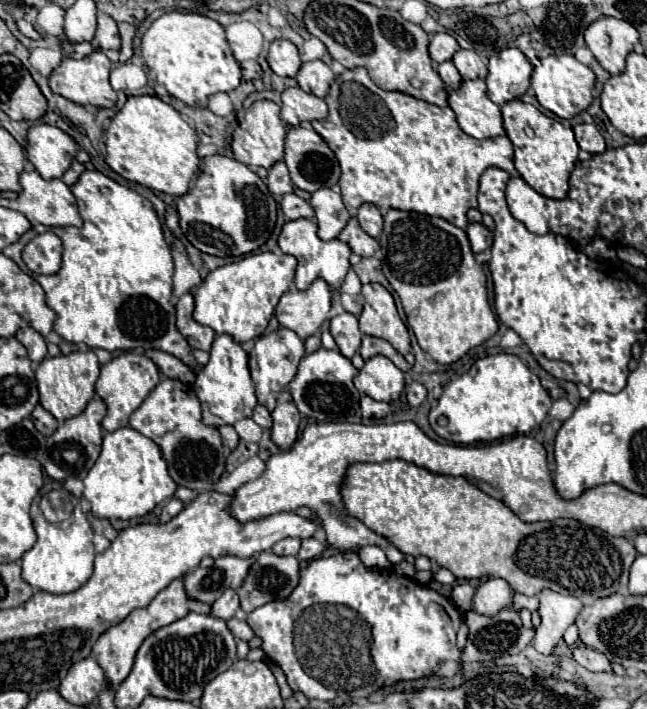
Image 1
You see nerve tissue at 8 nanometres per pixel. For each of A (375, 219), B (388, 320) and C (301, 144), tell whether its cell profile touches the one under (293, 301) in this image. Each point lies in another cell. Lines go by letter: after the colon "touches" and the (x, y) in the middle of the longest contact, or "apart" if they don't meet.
A: apart
B: apart
C: apart

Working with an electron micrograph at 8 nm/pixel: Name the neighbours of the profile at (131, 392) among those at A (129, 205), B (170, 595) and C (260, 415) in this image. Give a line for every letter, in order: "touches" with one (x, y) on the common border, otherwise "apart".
A: touches (128, 351)
B: apart
C: apart

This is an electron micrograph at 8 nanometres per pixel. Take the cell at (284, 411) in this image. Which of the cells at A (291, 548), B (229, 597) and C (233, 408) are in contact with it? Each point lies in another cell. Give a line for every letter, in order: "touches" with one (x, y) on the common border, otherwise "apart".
A: apart
B: apart
C: apart

